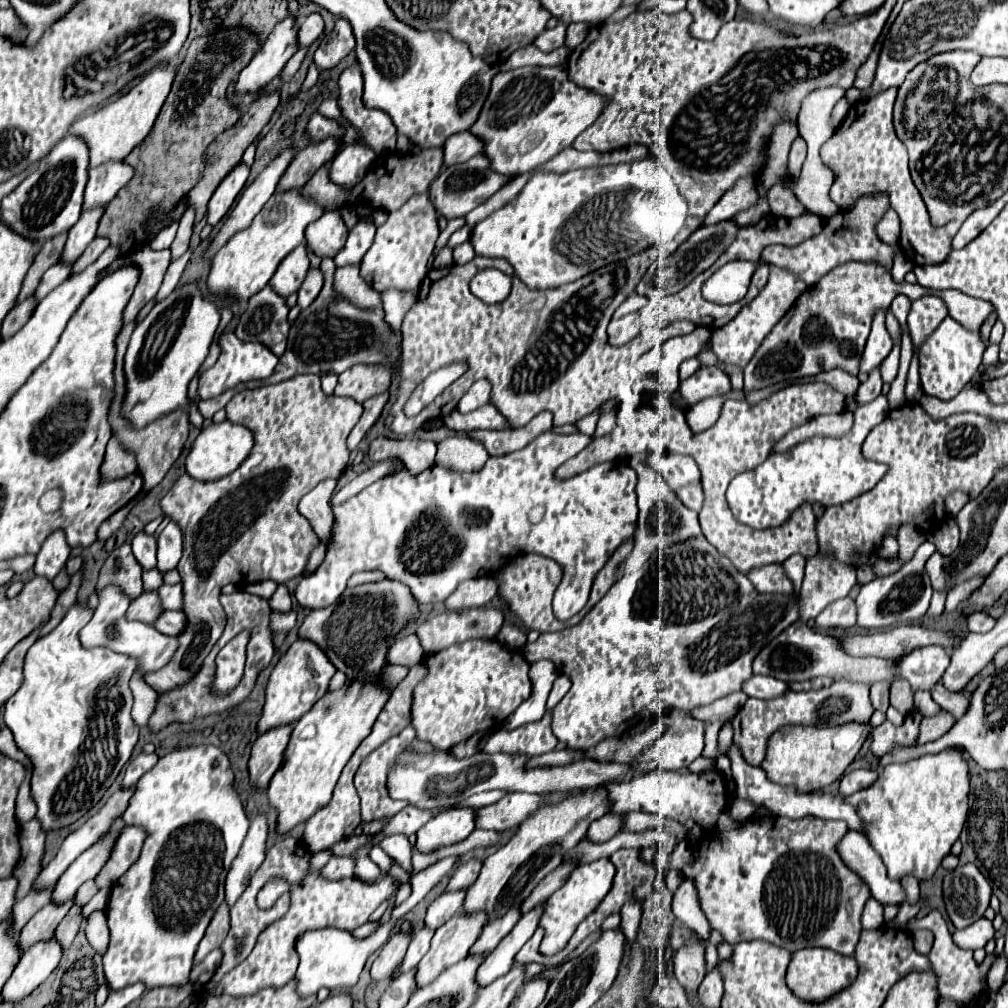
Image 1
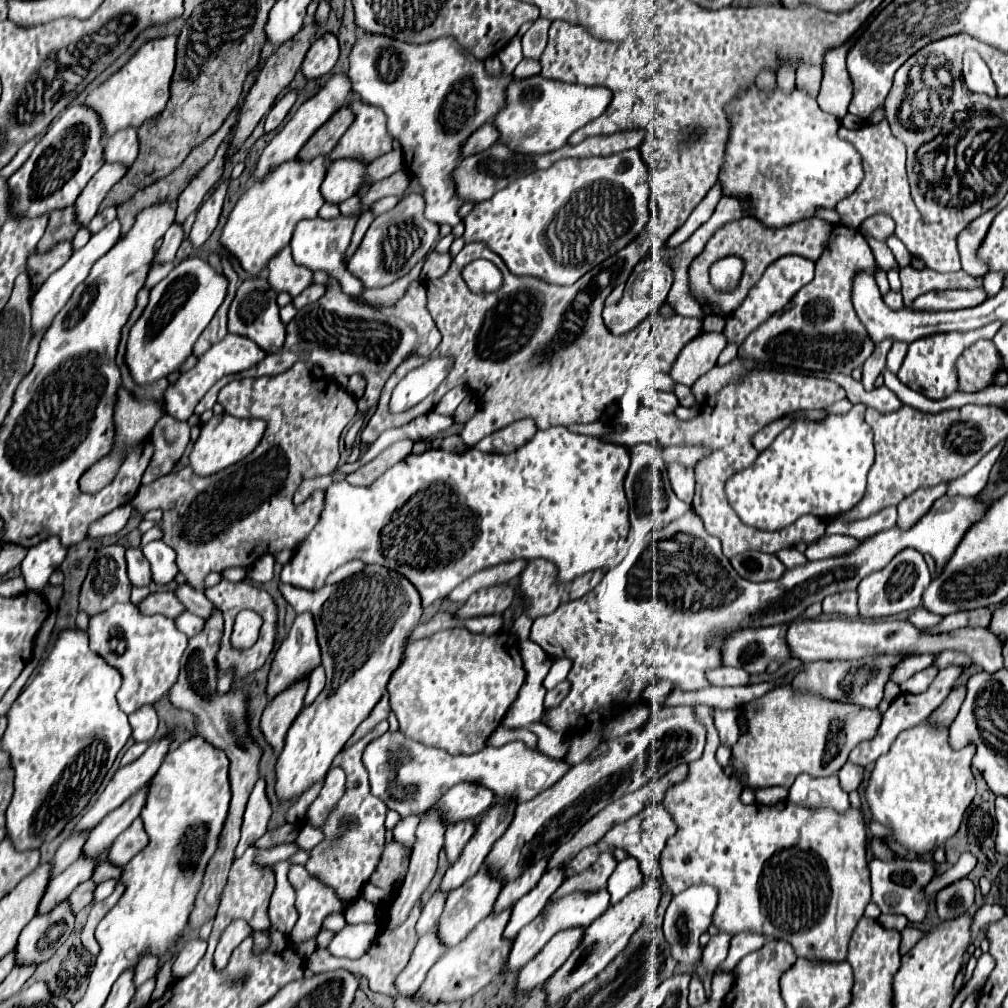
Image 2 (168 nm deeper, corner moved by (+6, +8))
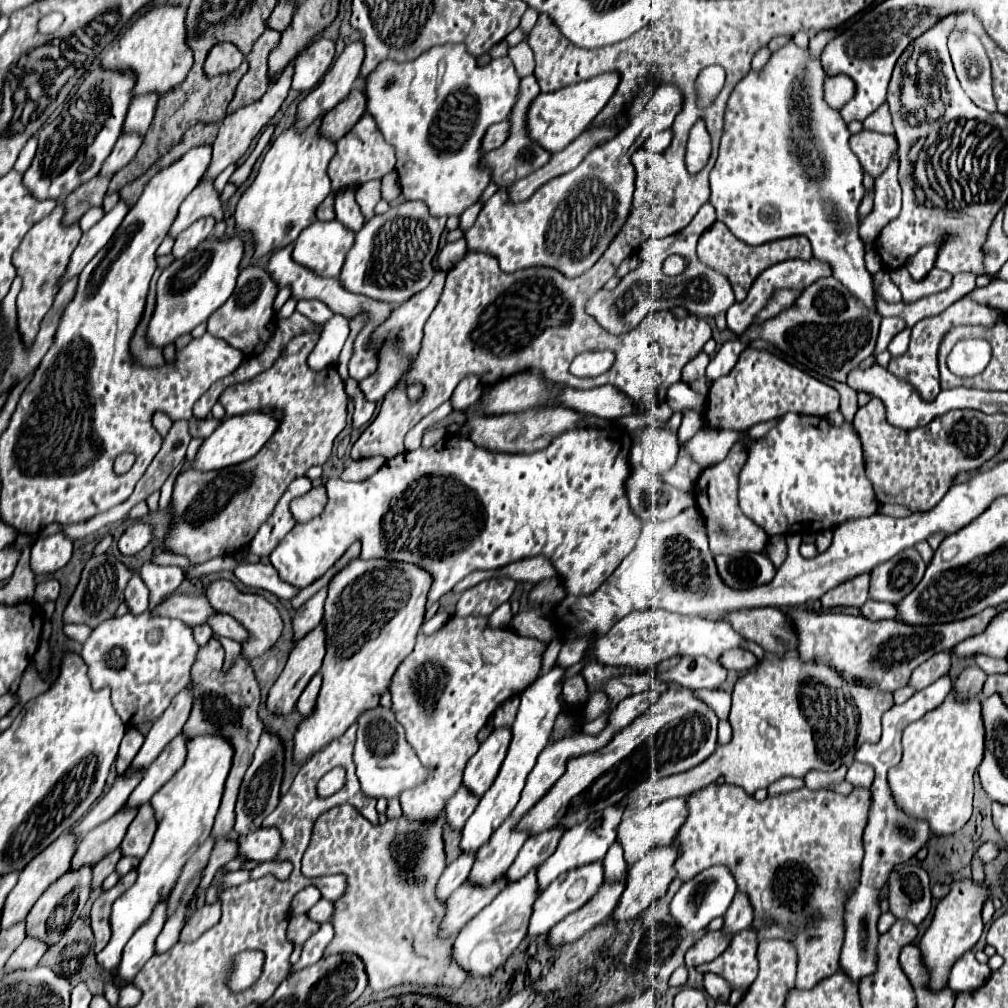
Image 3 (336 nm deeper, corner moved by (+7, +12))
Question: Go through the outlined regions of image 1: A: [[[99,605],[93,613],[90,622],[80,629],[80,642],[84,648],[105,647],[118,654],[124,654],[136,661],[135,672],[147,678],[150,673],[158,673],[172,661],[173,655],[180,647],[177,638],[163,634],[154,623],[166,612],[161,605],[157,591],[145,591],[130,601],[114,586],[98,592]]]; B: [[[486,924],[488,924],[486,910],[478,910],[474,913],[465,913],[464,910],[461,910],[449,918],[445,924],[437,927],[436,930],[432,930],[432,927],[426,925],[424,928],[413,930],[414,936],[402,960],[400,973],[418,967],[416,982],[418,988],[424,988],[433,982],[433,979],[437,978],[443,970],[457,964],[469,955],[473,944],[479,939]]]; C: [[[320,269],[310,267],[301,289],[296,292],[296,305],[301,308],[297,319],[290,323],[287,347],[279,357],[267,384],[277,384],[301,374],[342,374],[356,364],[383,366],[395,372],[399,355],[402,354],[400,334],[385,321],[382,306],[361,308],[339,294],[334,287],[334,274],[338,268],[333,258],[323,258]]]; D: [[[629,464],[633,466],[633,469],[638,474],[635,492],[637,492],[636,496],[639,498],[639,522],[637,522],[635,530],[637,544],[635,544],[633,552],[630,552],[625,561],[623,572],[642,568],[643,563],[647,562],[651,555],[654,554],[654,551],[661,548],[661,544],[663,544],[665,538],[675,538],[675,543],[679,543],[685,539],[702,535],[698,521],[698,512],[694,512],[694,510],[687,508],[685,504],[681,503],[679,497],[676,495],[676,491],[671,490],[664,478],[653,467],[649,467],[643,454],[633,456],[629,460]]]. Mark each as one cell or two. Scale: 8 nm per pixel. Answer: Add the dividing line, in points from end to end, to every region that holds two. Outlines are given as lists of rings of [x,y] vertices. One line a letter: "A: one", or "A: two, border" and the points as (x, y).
A: two, border (130, 601), (125, 613), (130, 620), (153, 623)
B: two, border (436, 930), (432, 935), (428, 949), (418, 961), (418, 966)
C: two, border (320, 269), (323, 278), (322, 287), (316, 298), (307, 307), (301, 309)
D: one

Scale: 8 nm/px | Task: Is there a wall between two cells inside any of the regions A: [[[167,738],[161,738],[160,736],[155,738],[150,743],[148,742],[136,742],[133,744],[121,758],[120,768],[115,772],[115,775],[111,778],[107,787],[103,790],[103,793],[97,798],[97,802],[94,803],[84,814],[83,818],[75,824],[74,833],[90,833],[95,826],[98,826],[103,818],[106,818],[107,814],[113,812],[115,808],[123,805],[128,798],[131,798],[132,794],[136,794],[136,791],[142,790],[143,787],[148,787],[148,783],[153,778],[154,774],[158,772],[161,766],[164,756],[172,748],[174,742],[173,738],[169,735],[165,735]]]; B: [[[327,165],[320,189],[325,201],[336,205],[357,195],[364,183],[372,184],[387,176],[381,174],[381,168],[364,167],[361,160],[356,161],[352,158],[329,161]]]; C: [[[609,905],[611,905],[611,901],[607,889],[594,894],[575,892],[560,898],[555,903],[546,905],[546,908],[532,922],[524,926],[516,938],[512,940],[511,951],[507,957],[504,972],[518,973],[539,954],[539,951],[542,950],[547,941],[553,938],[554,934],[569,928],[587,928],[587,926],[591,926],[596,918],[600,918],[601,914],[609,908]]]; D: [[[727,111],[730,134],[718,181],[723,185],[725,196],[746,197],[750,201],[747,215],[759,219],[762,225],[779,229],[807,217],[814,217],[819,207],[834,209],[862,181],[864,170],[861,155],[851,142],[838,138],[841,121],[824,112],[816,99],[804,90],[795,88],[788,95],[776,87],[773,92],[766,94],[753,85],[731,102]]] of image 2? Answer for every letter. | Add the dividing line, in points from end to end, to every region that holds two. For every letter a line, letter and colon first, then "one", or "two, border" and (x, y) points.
A: two, border (149, 743), (146, 750), (139, 757), (121, 767)
B: one
C: one
D: one

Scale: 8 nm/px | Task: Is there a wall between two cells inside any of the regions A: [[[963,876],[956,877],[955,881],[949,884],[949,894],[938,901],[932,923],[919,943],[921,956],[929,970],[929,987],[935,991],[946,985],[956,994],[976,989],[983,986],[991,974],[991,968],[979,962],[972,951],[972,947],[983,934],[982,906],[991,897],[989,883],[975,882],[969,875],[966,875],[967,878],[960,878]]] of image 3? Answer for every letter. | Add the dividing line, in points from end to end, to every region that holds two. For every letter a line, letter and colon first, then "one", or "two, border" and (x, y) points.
A: two, border (971, 950), (968, 949), (949, 968), (946, 978), (947, 984)

